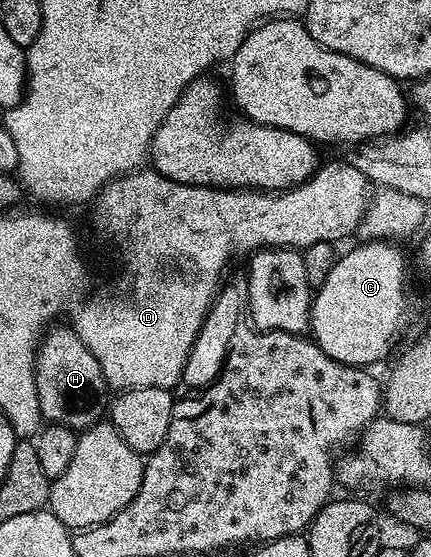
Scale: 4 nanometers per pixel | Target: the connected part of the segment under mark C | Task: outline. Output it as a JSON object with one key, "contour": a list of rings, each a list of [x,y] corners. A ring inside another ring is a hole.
{"contour":[[[364,240],[362,244],[367,248],[367,253],[359,253],[354,247],[348,248],[349,261],[340,256],[338,260],[343,264],[343,269],[335,265],[335,277],[325,279],[323,286],[327,288],[327,293],[316,292],[313,297],[319,304],[319,325],[311,327],[309,331],[319,331],[313,338],[316,345],[327,341],[327,349],[335,349],[331,357],[334,361],[342,357],[372,357],[375,361],[375,349],[383,349],[383,341],[392,346],[396,344],[397,338],[391,333],[391,325],[402,326],[405,321],[399,314],[399,297],[405,292],[402,255],[394,249],[396,246],[390,240]]]}

